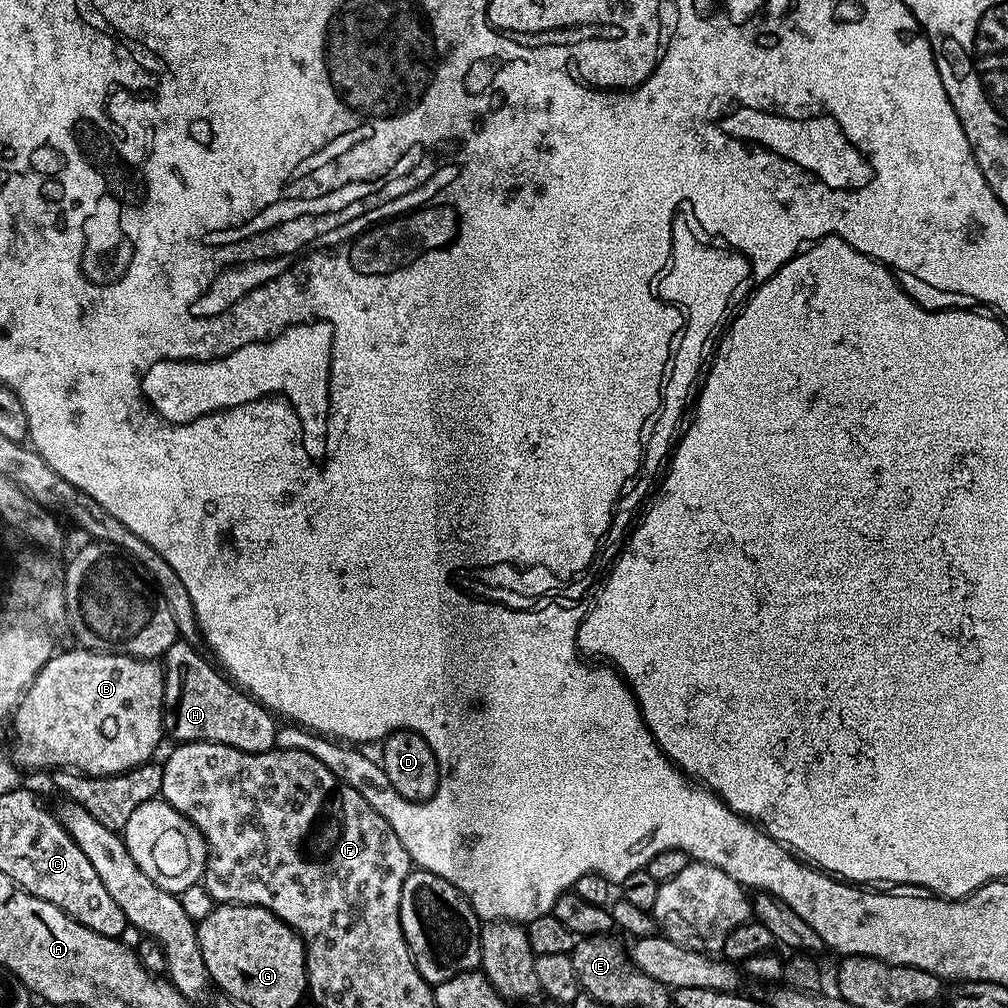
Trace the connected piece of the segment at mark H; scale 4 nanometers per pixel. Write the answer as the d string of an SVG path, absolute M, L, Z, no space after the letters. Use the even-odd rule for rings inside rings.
M177 638L162 657L165 682L163 731L169 737L172 735L176 742L205 740L243 752L271 752L276 747L277 717L237 688L203 651L196 652L196 646Z

